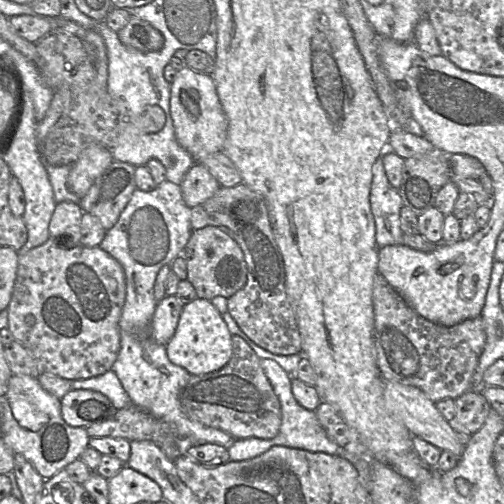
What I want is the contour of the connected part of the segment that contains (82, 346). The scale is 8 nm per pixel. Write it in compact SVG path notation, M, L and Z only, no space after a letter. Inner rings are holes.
M51 238L18 255L16 281L8 306L8 329L36 361L39 374L54 374L69 380L88 379L111 370L120 350L119 320L126 297L121 264L97 247L59 247Z

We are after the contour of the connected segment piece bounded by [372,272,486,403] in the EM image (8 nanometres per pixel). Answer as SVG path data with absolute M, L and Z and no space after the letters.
M378 272L373 281L373 310L377 365L385 381L421 389L433 402L457 399L472 389L472 378L486 342L481 316L454 326L435 324L411 308Z

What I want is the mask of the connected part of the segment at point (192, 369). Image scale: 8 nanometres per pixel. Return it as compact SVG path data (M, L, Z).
M196 297L184 305L173 336L166 344L168 359L190 375L205 375L223 368L232 355L232 334L210 300Z

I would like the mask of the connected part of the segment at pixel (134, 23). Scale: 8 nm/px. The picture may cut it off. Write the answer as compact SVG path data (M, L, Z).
M132 14L129 22L116 33L122 44L141 52L156 52L164 45L161 32Z

